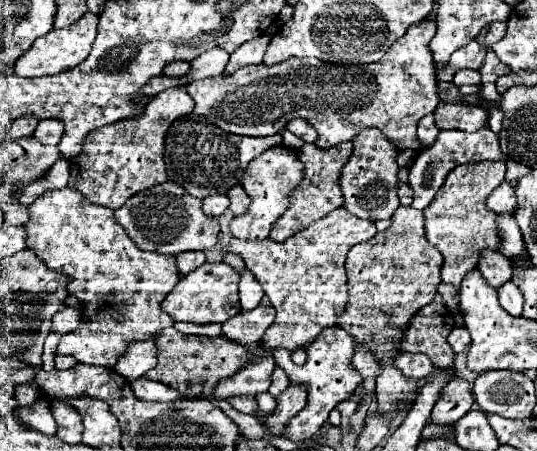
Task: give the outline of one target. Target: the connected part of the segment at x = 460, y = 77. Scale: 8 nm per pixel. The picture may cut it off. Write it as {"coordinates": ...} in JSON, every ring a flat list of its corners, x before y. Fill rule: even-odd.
{"coordinates":[[459,70,455,74,453,84,457,84,457,86,461,86,461,84,481,84,481,78,479,78,479,72,475,72,475,70]]}

